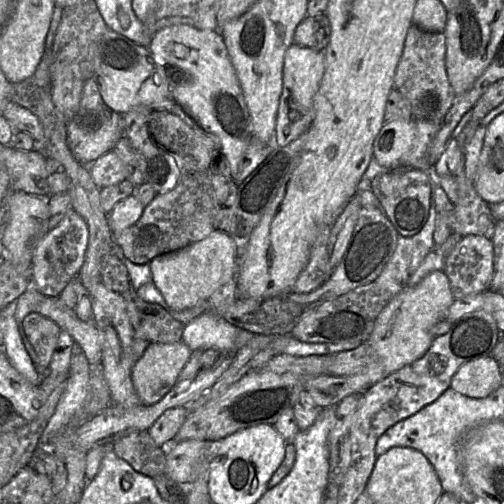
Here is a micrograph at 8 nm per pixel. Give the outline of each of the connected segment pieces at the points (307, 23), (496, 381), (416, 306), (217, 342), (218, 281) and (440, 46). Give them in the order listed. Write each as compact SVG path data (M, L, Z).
M325 13L307 16L296 28L294 43L324 52L330 35L330 22Z
M491 355L463 364L454 374L451 387L468 397L483 398L492 394L502 382L502 368Z
M441 270L430 272L416 286L407 286L404 288L381 311L375 321L373 331L365 342L369 346L369 363L365 369L349 376L319 375L311 377L305 381L304 391L319 408L337 406L348 395L363 393L392 373L417 361L424 356L435 338L431 329L446 317L447 311L453 301L454 298L446 274Z
M207 311L185 325L181 341L192 351L217 349L231 352L235 327L214 311Z
M220 230L179 250L156 256L149 265L153 283L175 310L192 308L207 300L219 287L238 275L236 245L228 234Z
M411 24L395 72L394 88L410 102L414 121L428 121L441 125L456 97L447 75L446 37L443 32L427 32Z

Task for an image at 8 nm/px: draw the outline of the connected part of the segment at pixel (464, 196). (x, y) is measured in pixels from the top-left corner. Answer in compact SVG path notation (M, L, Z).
M461 162L454 175L458 190L458 200L454 204L453 232L461 237L483 235L493 238L496 223L486 201L475 191L473 181L465 174Z

